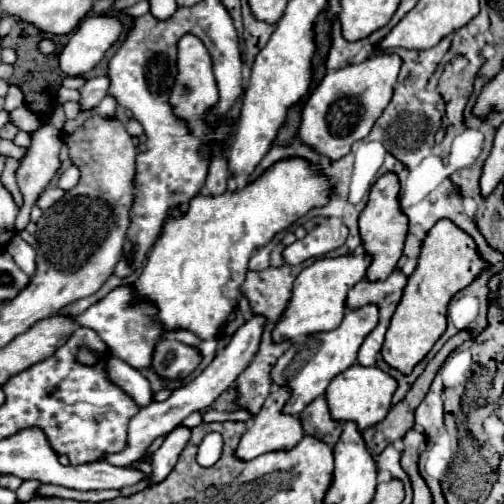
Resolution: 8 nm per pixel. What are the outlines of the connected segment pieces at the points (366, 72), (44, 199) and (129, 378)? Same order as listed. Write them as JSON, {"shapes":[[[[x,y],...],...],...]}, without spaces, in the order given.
{"shapes":[[[[376,54],[366,62],[348,64],[326,74],[302,110],[300,138],[316,148],[318,154],[332,160],[346,156],[356,140],[362,140],[370,134],[374,122],[390,104],[400,68],[402,58],[398,54]]],[[[48,186],[48,188],[42,192],[42,196],[38,198],[36,204],[38,204],[42,210],[48,210],[48,208],[54,206],[64,194],[66,194],[66,190],[62,190],[62,188],[58,188],[58,186]]],[[[108,356],[108,372],[112,372],[112,380],[116,380],[116,384],[120,384],[120,388],[124,388],[124,392],[128,392],[140,406],[152,402],[154,390],[140,370],[116,360],[116,356]]]]}

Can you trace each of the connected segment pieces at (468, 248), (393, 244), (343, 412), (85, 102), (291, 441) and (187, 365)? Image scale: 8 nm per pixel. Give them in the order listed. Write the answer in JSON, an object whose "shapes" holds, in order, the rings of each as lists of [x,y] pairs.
{"shapes":[[[[440,220],[428,234],[428,240],[424,240],[424,248],[420,252],[414,274],[408,276],[408,288],[404,288],[404,296],[384,338],[382,358],[404,374],[412,372],[412,368],[432,350],[436,340],[448,328],[446,312],[452,296],[470,286],[488,268],[490,264],[478,252],[474,238],[458,228],[452,220]]],[[[388,172],[376,180],[370,190],[370,200],[360,214],[360,234],[366,250],[372,254],[372,264],[368,268],[368,280],[384,280],[390,272],[396,270],[396,264],[402,256],[406,234],[408,234],[408,216],[400,208],[400,178],[394,172]]],[[[354,364],[352,368],[348,368],[348,372],[336,376],[336,380],[332,380],[332,384],[328,386],[326,396],[328,396],[328,406],[332,408],[332,418],[344,422],[354,420],[360,430],[366,430],[372,424],[378,424],[388,414],[396,388],[398,388],[396,378],[392,378],[382,368]]],[[[98,76],[88,80],[82,88],[80,88],[80,108],[96,108],[102,98],[108,94],[108,86],[110,86],[110,78],[108,76]]],[[[274,386],[272,388],[272,392],[266,398],[262,410],[256,414],[254,424],[240,438],[236,454],[242,460],[252,460],[252,458],[256,458],[256,456],[260,456],[264,452],[272,452],[272,450],[290,450],[304,438],[304,426],[302,426],[300,418],[284,414],[284,406],[286,406],[288,398],[290,398],[290,388],[288,386]]],[[[166,338],[156,346],[152,370],[170,380],[188,378],[202,362],[202,352],[196,346],[182,344],[174,338]]]]}

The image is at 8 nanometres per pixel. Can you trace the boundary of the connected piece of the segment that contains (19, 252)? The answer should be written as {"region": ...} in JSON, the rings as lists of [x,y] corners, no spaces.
{"region":[[[14,236],[8,244],[8,252],[12,254],[14,262],[26,272],[32,276],[32,272],[36,270],[36,264],[34,264],[34,258],[36,258],[36,252],[30,244],[26,244],[20,236]]]}

